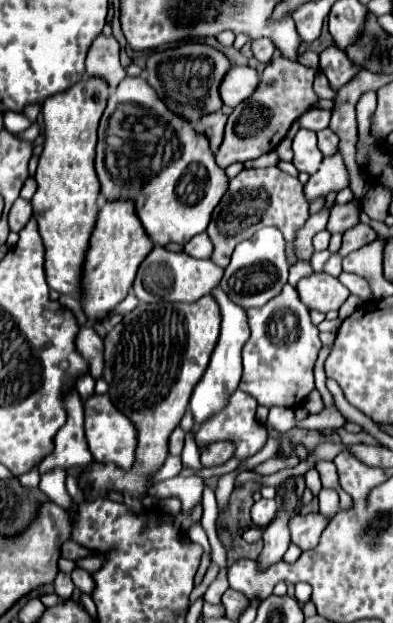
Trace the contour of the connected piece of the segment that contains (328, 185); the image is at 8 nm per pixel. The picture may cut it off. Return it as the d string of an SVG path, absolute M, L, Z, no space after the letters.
M340 153L334 157L326 157L320 165L320 171L310 177L310 181L304 185L306 199L312 201L314 197L326 197L330 191L340 191L348 187L348 171L344 167L344 161Z

